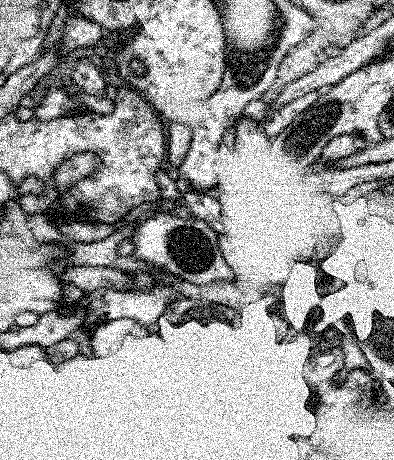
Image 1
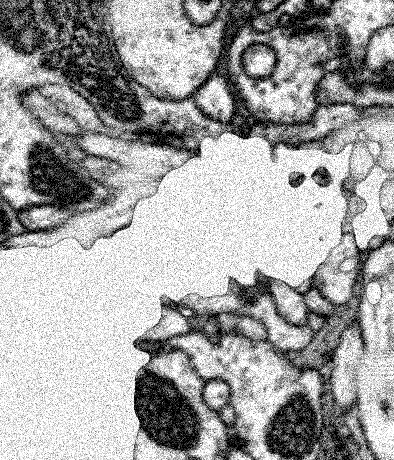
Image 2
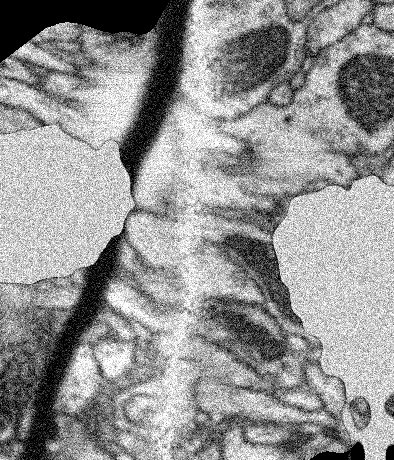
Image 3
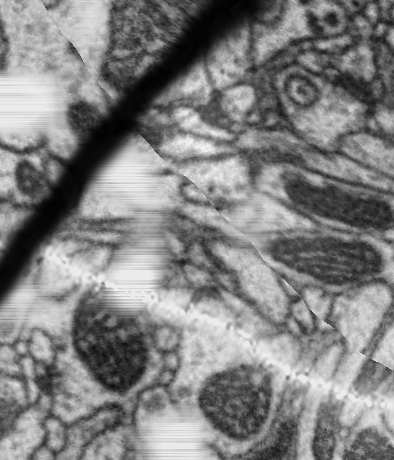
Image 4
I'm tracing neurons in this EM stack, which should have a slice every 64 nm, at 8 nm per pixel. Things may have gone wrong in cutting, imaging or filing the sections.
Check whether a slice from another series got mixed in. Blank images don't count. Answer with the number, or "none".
none

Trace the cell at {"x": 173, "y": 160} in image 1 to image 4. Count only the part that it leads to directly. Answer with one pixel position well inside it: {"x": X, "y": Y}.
{"x": 235, "y": 102}

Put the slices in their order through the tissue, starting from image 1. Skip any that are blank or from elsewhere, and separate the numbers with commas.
1, 2, 3, 4

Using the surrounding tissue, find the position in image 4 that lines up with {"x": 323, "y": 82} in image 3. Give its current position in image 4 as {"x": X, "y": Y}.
{"x": 194, "y": 378}

